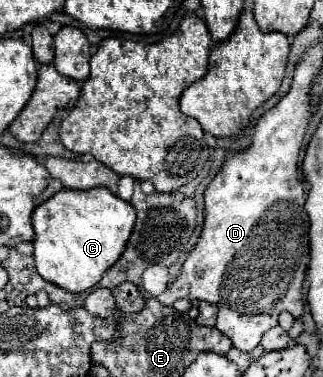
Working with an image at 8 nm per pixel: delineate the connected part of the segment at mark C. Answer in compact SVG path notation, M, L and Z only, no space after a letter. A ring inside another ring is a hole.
M94 187L90 191L72 191L62 189L48 201L36 207L32 215L36 239L34 239L34 261L36 269L42 279L70 291L70 293L84 293L98 285L104 271L110 269L126 249L126 243L134 231L136 211L128 201L122 201L112 191L104 187Z

